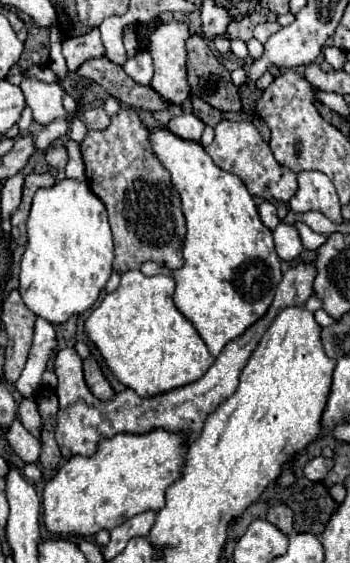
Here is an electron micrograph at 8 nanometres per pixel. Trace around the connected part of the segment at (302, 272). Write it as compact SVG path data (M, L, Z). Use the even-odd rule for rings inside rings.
M311 263L295 265L287 273L283 273L283 279L281 279L277 293L275 293L275 299L279 299L279 301L273 303L273 307L269 309L269 313L265 317L261 317L257 323L253 323L243 335L229 341L223 347L223 351L219 353L219 357L215 359L215 363L209 367L209 371L201 379L197 379L185 387L161 393L157 397L145 399L145 397L139 397L135 391L125 389L109 401L99 401L97 397L91 395L91 391L85 385L83 367L81 367L81 359L79 359L77 351L73 347L57 349L55 357L53 357L53 371L57 375L57 391L55 393L59 399L55 439L57 439L57 445L63 453L63 457L67 457L67 459L71 459L75 455L89 457L95 453L97 443L101 439L109 439L117 433L149 433L153 429L167 429L167 431L179 433L185 429L187 443L195 441L203 429L207 415L213 413L223 401L227 401L227 397L231 397L235 393L235 389L239 385L239 375L241 375L245 363L249 361L251 353L259 345L263 333L271 325L273 317L285 307L303 305L313 295L313 279L315 279L315 267Z

